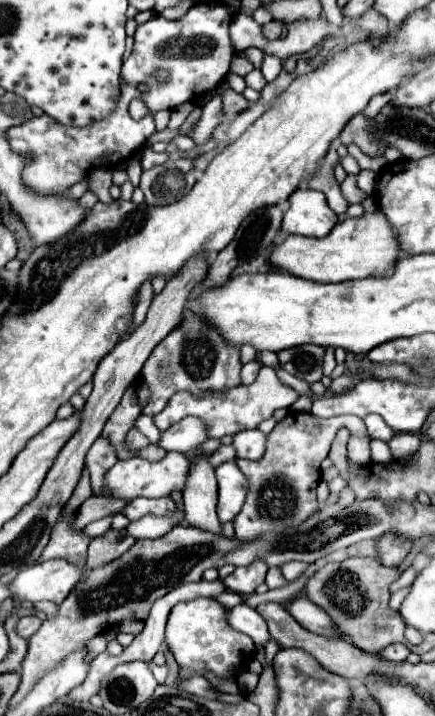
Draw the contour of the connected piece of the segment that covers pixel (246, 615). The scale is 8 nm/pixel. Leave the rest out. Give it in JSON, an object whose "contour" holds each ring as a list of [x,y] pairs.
{"contour":[[[246,602],[228,610],[226,618],[228,618],[228,622],[234,630],[238,630],[242,634],[248,634],[254,640],[254,644],[266,644],[270,640],[264,618],[254,608],[250,608]]]}

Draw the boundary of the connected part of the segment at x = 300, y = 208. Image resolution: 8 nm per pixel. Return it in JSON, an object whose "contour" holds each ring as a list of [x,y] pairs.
{"contour":[[[296,190],[290,196],[290,208],[282,220],[282,234],[302,234],[302,236],[326,236],[338,216],[330,210],[326,196],[316,190]]]}

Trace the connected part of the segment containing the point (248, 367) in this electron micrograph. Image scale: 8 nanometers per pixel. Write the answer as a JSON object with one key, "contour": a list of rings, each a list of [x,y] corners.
{"contour":[[[248,362],[248,364],[244,364],[242,366],[242,384],[244,386],[248,386],[248,384],[252,384],[254,380],[256,380],[256,376],[258,376],[258,370],[260,370],[260,364],[258,362]]]}

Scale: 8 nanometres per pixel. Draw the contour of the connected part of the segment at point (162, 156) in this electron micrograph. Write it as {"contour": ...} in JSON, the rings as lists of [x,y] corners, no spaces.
{"contour":[[[144,148],[144,152],[142,152],[142,168],[144,170],[154,168],[154,166],[166,162],[166,160],[168,160],[166,152],[154,152],[152,148]]]}

